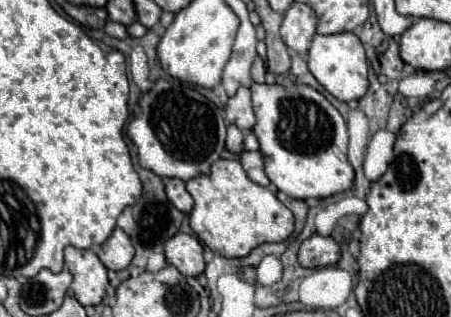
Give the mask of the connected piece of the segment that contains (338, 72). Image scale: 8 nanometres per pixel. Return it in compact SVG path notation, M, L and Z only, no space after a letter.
M344 31L336 35L314 35L312 47L308 51L308 69L318 79L318 83L338 101L360 99L368 89L368 65L364 47L354 33Z

